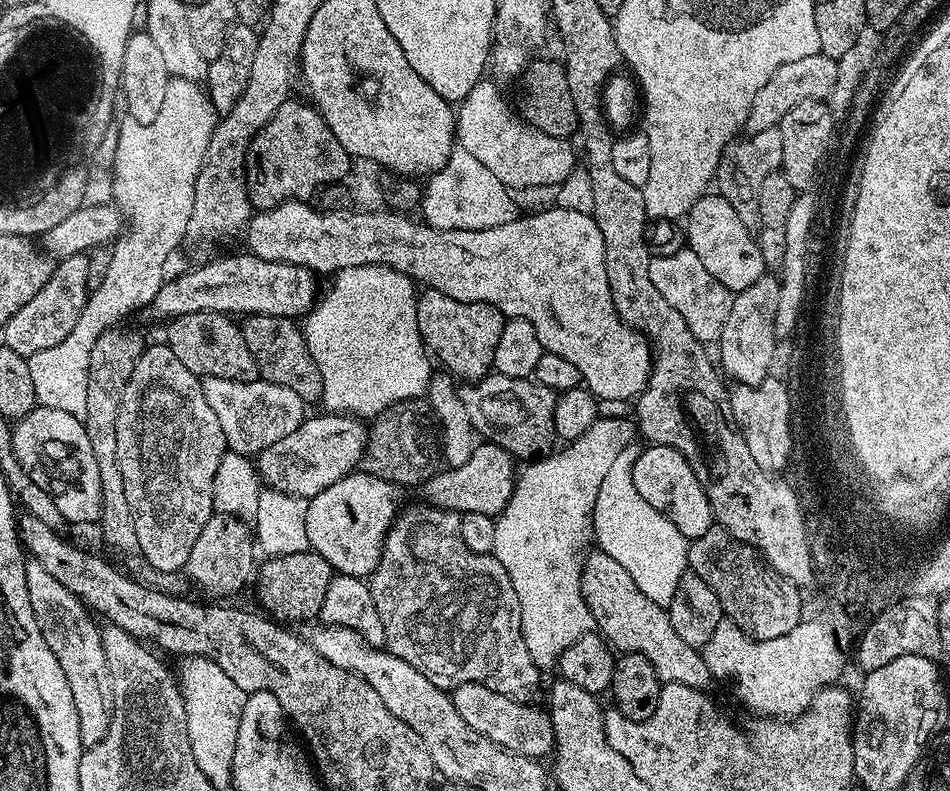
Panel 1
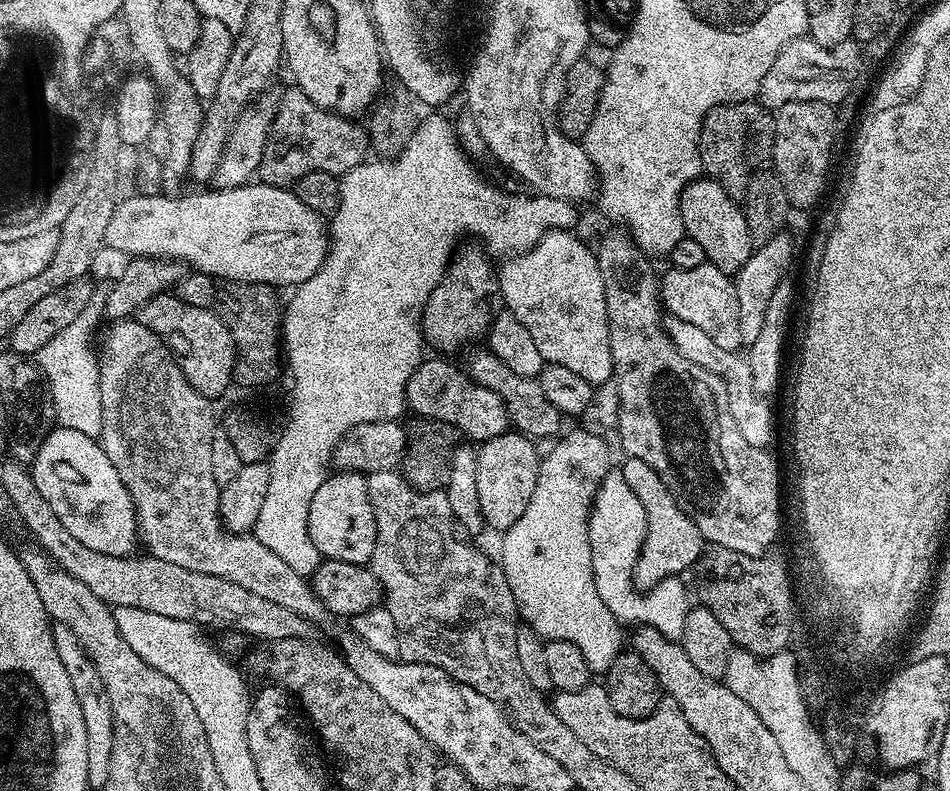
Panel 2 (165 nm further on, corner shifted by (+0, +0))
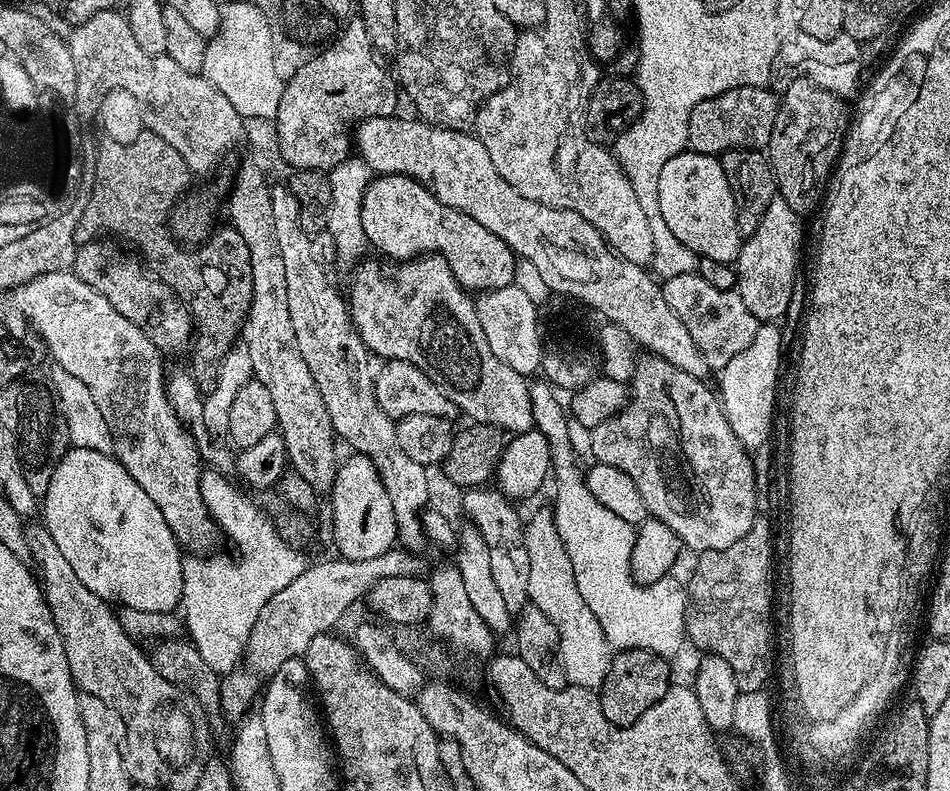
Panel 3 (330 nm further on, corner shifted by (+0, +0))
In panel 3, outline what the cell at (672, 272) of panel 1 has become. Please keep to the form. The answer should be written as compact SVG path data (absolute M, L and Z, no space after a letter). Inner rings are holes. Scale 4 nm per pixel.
M696 272L669 276L663 281L662 287L666 302L689 330L690 337L694 338L695 345L712 370L724 368L730 358L737 357L742 350L746 350L746 346L750 346L758 321L750 310L746 310L746 302L742 302L734 290L718 290Z

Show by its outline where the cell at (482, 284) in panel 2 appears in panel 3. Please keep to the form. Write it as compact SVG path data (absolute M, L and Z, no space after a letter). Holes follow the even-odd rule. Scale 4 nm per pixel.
M380 174L368 185L366 194L362 198L360 207L362 218L362 230L366 234L369 245L375 244L400 244L400 260L415 260L416 257L425 254L435 254L446 258L450 270L454 270L454 278L469 293L483 294L493 292L496 288L513 287L512 279L518 259L511 247L498 238L496 234L490 234L482 222L474 222L470 214L462 214L442 202L429 188L423 188L416 180L408 176L393 176Z

